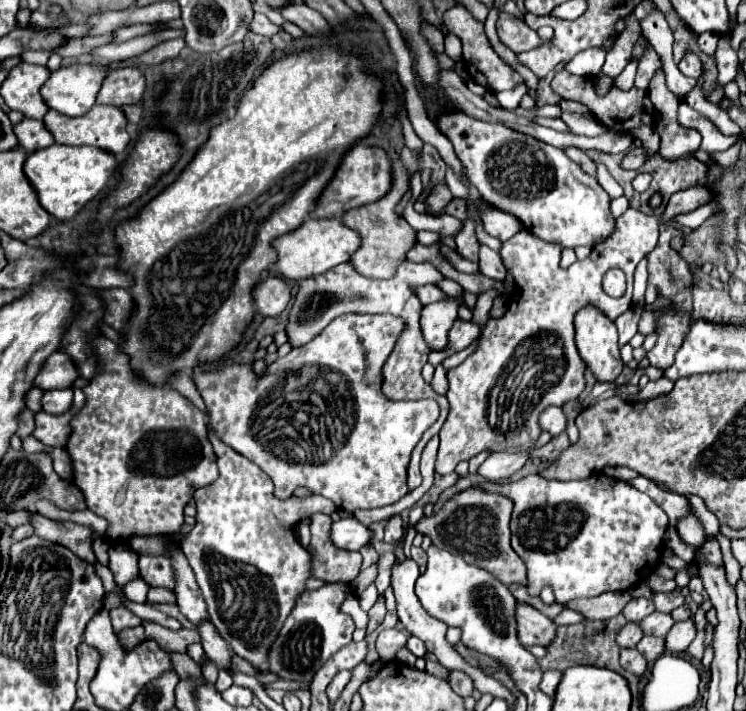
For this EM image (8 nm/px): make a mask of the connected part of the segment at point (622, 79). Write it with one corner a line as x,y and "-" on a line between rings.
630,62
624,68
622,73
619,75
618,78
618,88
624,91
628,91
629,89
634,86
634,81
636,77
636,62

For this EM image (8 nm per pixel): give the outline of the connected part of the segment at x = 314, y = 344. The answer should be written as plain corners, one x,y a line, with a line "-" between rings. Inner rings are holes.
346,314
346,316
338,316
336,320
332,320
332,322
322,330
322,334
318,334
318,336
316,336
314,340
310,340
308,344
304,344
304,346
300,346
300,348
292,348
292,352
290,352
288,356
278,358
274,364
266,366
266,370
264,370
260,376
256,376
256,372
252,370
250,364
232,364
232,366
226,366
226,368
222,368
222,370
214,370
214,372
200,372
200,370
194,372
196,386
198,386
198,390
200,390
202,398
204,398
204,404
206,404
206,416
208,416
210,428
214,430
214,434
218,436
218,440
222,440
226,446
234,448
236,452
240,452
240,454
246,456
248,460
256,462
268,476
272,476
272,482
274,482
274,496
276,496
276,498
282,498
282,500
284,500
284,498
290,498
292,492
294,492
298,486
304,486
304,488
312,490
314,494
320,494
320,496
324,496
324,498
330,498
330,500
336,504
336,508
348,510
348,512
354,512
354,510
358,510
358,508
382,508
382,506
388,506
388,504
398,502
402,496
408,494
406,470
408,470
410,454
412,454
414,446
418,444
418,440
422,438
422,434
438,420
438,404
436,404
434,400
420,400
420,402
390,402
390,400
386,400
386,396
384,396
382,390
380,390
380,388
382,388
382,366
384,366
384,362
388,360
390,352
394,350
394,344
398,342
398,336
402,334
402,328
404,328
404,320
398,318
398,316
390,316
390,314
-
304,366
328,368
328,370
332,370
332,372
342,374
342,378
344,378
344,382
346,382
346,392
348,392
348,398
346,398
346,396
340,396
340,398
336,398
336,402
328,402
330,406
328,406
326,414
322,414
322,422
320,422
320,418
318,418
316,434
310,432
310,438
304,438
304,434
300,434
300,432
296,434
296,430
290,426
290,422
280,426
280,424
278,424
280,418
278,418
276,414
272,414
272,410
270,410
270,414
268,414
268,410
264,410
264,406
270,406
270,402
274,400
274,390
276,390
276,386
280,384
280,380
284,380
284,374
298,372
298,370
302,370

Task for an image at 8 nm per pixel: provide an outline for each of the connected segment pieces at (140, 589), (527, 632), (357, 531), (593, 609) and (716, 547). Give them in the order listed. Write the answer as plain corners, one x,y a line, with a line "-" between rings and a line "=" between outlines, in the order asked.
134,578
134,580
130,582
130,586
124,588
124,594
126,594
130,600
134,600
134,602
146,602
148,590
150,590
150,588
148,588
140,578
=
518,604
516,618
518,618
518,638
526,648
536,644
548,648
552,644
556,636
556,624
548,616
540,614
528,604
=
342,518
330,528
330,542
342,550
360,550
370,542
372,534
356,518
=
608,592
600,594
598,598
586,598
586,600
572,600
564,606
570,610
580,612
588,620
610,620
616,614
622,612
622,608
632,600
628,592
=
712,538
712,540
708,540
704,544
704,548
702,548
702,560
710,562
710,564
716,564
716,566
722,564
722,552
720,552
720,544
718,544
716,538

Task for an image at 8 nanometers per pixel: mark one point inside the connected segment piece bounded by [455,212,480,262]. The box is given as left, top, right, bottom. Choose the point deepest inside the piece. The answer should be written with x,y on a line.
467,246

